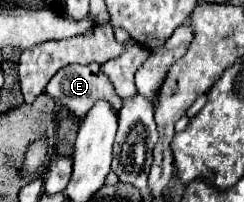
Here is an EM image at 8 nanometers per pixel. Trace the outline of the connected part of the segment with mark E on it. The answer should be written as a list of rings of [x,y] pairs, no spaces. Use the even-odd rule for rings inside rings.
[[[67,65],[59,69],[45,87],[45,93],[63,103],[75,117],[83,119],[95,101],[107,101],[115,109],[115,115],[123,107],[123,99],[115,93],[109,77],[101,71],[101,65]]]

